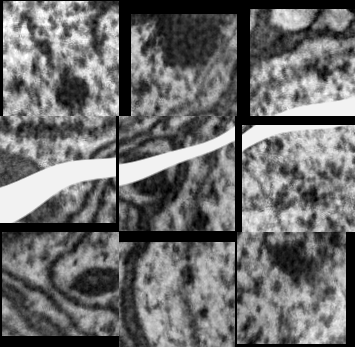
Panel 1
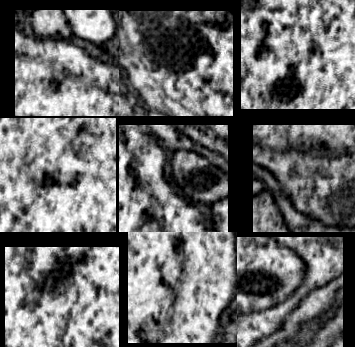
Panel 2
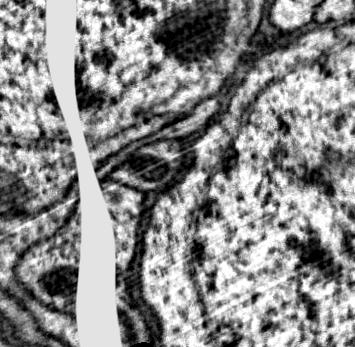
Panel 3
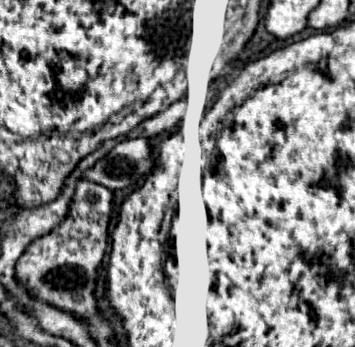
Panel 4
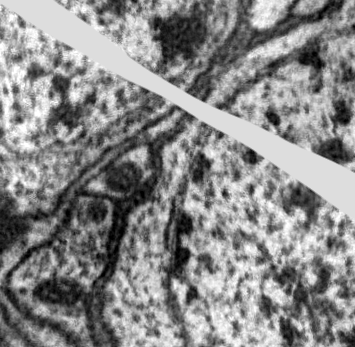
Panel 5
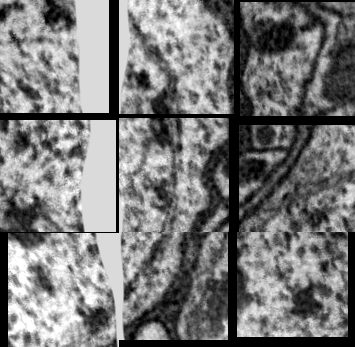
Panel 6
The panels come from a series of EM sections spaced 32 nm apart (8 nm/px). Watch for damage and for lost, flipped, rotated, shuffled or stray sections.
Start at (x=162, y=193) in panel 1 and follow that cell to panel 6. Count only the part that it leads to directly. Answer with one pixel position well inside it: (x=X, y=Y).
(x=243, y=176)

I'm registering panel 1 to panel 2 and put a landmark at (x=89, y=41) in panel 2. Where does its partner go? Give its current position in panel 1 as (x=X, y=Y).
(x=289, y=32)

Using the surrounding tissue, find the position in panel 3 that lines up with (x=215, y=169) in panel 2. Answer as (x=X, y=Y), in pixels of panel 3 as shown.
(x=138, y=159)

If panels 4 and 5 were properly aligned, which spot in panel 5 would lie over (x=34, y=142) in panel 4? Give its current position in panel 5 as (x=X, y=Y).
(x=34, y=161)

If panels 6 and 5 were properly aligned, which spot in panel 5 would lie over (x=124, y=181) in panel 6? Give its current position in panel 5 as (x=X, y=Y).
(x=231, y=198)

